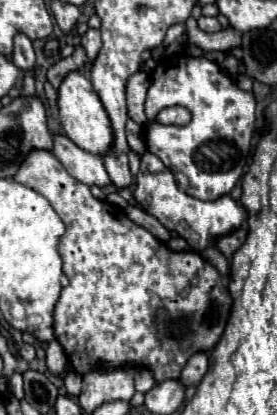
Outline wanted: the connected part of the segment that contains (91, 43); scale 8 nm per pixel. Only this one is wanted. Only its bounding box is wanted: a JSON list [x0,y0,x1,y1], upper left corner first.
[81,30,101,62]

